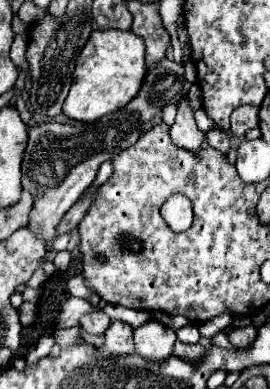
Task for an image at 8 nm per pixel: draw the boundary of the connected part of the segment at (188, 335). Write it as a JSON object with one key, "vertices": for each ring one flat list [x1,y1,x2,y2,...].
{"vertices":[[186,325,186,327,178,329,176,335,178,335,178,341,182,341,182,343,198,343,200,341,200,333,198,333,196,325]]}

